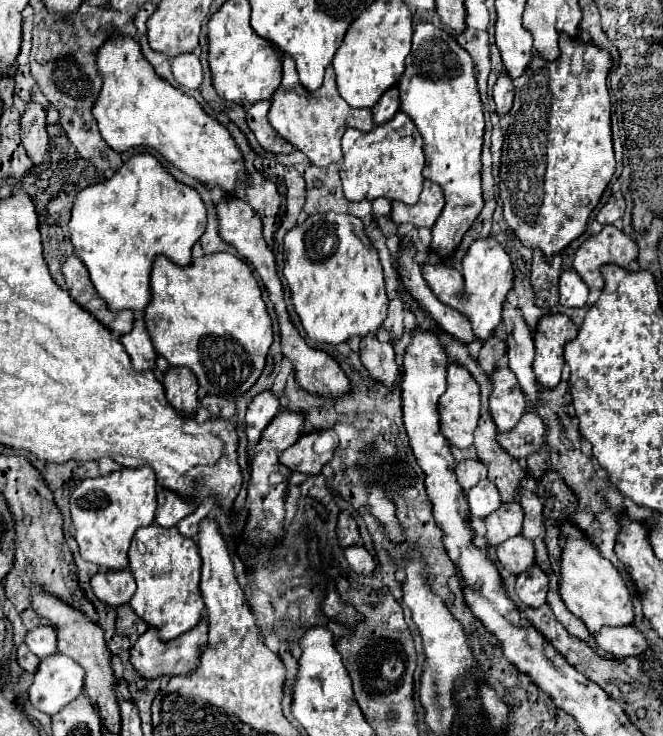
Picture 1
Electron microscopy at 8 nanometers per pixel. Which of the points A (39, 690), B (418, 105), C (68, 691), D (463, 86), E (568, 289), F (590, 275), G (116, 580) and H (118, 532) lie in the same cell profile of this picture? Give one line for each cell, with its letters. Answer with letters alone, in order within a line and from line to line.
A C
B D
E
F
G
H

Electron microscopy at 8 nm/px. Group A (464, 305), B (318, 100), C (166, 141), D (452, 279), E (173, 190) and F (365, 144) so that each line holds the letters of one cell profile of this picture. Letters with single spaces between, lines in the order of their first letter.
A D
B
C
E
F

